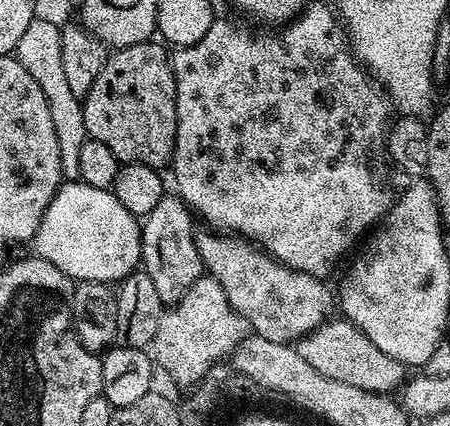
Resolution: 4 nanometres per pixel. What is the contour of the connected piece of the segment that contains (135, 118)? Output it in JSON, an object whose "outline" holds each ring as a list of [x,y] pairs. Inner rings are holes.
{"outline":[[[157,39],[116,50],[106,60],[103,71],[99,71],[99,79],[95,79],[91,91],[83,98],[82,113],[88,136],[99,143],[107,143],[107,147],[115,151],[118,161],[149,165],[155,170],[160,170],[161,165],[168,166],[173,159],[177,134],[177,80],[170,50]]]}

